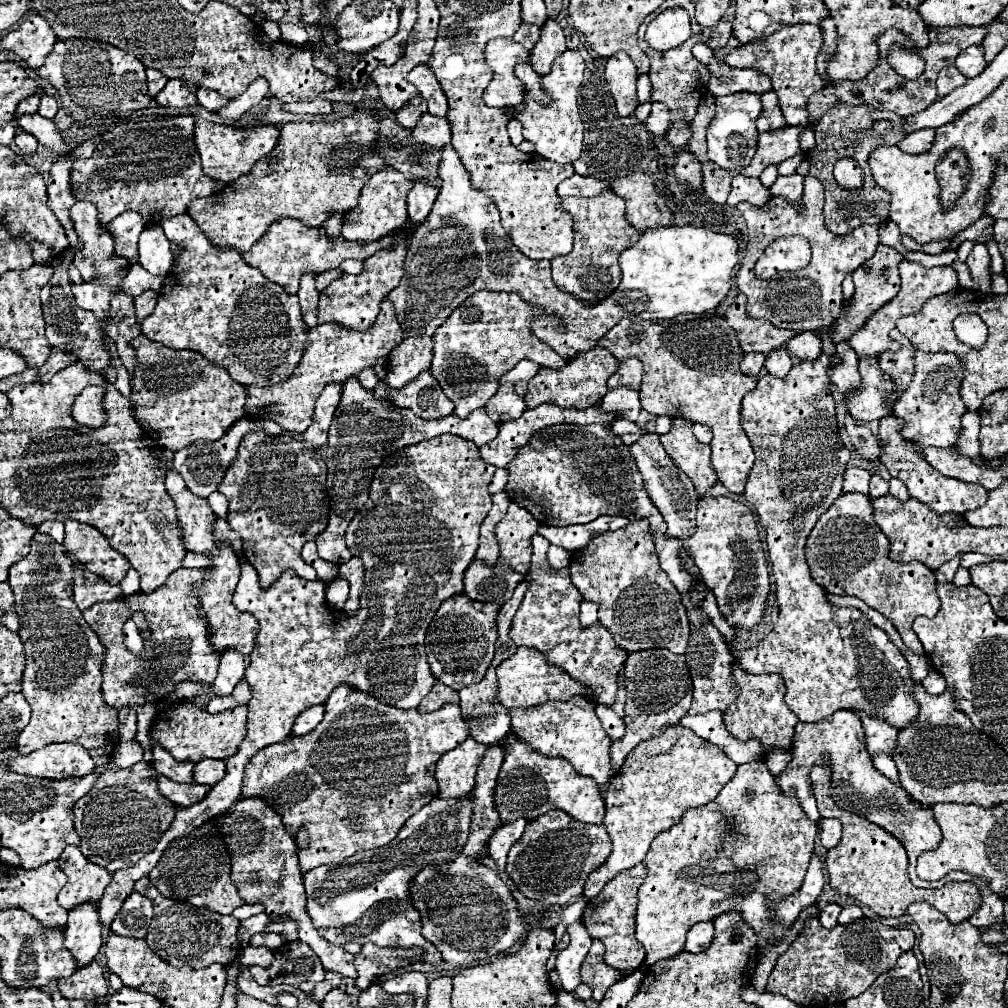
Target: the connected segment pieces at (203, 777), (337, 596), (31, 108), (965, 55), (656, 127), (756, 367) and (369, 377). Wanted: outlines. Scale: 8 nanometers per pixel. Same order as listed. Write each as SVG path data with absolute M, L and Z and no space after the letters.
M200 760L200 764L194 766L194 782L214 786L222 780L226 772L224 760Z
M342 578L332 580L332 584L326 590L326 602L328 602L328 606L340 610L346 600L348 600L348 582L342 580Z
M34 94L30 98L24 98L18 108L16 108L16 116L22 116L22 114L34 114L38 110L38 104L40 104L40 94Z
M982 46L966 48L966 50L956 58L956 68L958 68L966 78L972 78L972 76L984 72L984 68L986 68L984 48L982 48Z
M652 102L652 114L648 116L648 120L646 120L646 128L652 132L652 134L656 134L656 136L664 136L666 132L668 132L668 128L670 128L670 112L668 112L668 108L664 106L664 104L660 104L660 102Z
M758 352L756 354L744 354L744 358L740 362L740 370L748 376L758 376L760 370L764 368L764 360L766 360L766 356L762 356Z
M364 368L362 372L356 374L356 378L362 384L362 388L366 388L366 390L372 390L376 386L376 382L378 382L378 378L376 378L376 374L374 374L372 368Z

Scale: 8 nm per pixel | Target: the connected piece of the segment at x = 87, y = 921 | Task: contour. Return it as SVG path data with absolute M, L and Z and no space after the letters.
M82 904L68 912L64 946L68 946L72 958L78 960L78 968L88 966L96 958L102 946L102 932L96 904Z

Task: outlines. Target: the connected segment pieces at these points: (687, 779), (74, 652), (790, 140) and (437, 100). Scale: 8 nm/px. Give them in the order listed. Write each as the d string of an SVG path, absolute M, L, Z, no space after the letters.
M678 724L666 728L660 736L640 742L608 784L604 826L608 828L614 848L608 860L588 876L584 896L588 900L596 898L608 880L642 862L654 836L678 824L686 810L700 808L714 800L720 788L736 774L736 768L738 766L728 760L718 746Z
M36 534L32 538L32 550L26 558L16 562L10 568L8 584L14 590L16 598L16 614L20 620L20 638L26 650L26 668L22 676L22 694L32 706L32 720L18 736L18 752L30 754L46 744L58 742L76 742L84 746L92 760L98 766L110 764L112 752L120 740L118 736L118 710L102 702L102 662L104 662L104 648L98 636L82 618L76 602L72 600L72 580L74 580L74 564L66 556L64 546L56 544L46 534Z
M786 126L784 130L760 134L758 152L756 152L754 160L750 162L750 166L740 174L744 174L744 176L760 176L766 166L780 164L780 162L800 154L802 152L800 150L800 134L802 132L804 132L804 128Z
M420 64L420 66L412 68L408 72L408 82L416 86L416 90L420 92L422 98L426 98L428 112L432 116L446 116L446 112L448 112L446 96L442 92L436 76L432 74L432 70L426 64Z

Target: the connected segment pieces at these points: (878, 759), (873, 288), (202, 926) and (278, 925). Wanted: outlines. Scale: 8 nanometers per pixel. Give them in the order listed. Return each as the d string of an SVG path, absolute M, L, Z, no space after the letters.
M874 754L874 766L884 774L884 776L888 776L890 780L894 780L894 782L898 782L898 770L896 770L896 766L894 766L894 760L892 760L892 756L888 756L888 754Z
M880 244L876 254L868 262L864 262L858 270L852 272L852 278L856 284L852 306L848 306L848 310L840 314L838 324L828 328L828 332L832 330L832 334L834 334L834 342L848 340L848 336L856 328L860 328L864 324L864 320L868 320L868 316L872 316L872 312L876 312L880 306L886 304L886 300L892 300L892 296L896 296L896 292L900 292L900 274L898 274L900 260L902 260L902 256L894 248Z
M138 880L134 888L146 888L146 896L154 904L154 918L150 922L146 942L150 950L158 954L162 960L166 960L172 966L194 966L194 968L210 966L214 962L226 966L236 960L240 952L240 944L236 938L240 920L236 920L234 916L222 916L206 908L164 898L150 882L142 886L142 880Z
M280 916L280 920L272 920L272 922L266 926L266 932L276 932L276 934L284 936L286 942L298 940L296 922L294 922L294 920L288 920L288 916Z

